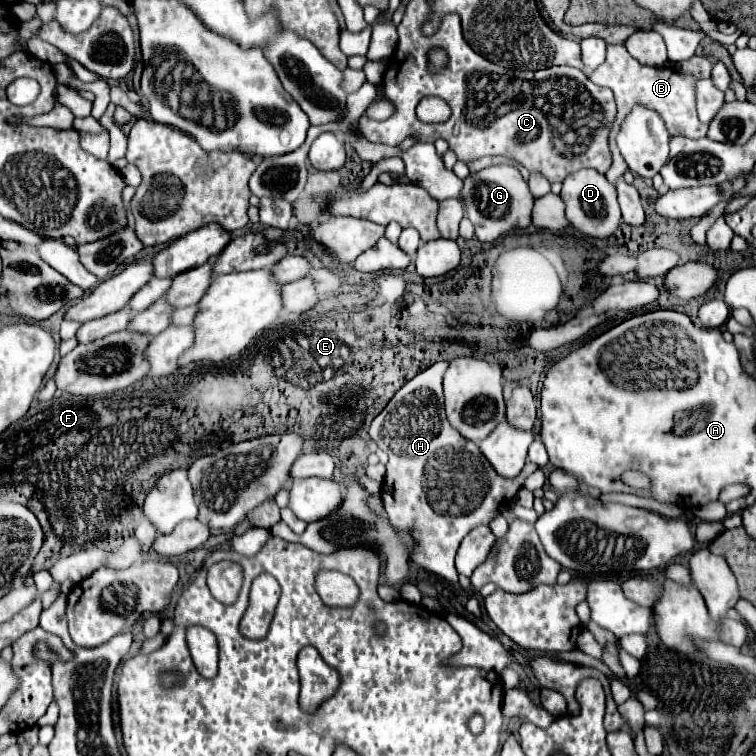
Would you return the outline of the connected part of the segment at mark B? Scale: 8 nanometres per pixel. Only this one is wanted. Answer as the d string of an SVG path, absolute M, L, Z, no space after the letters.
M608 45L608 55L606 55L606 61L596 69L592 71L590 79L596 83L596 85L602 85L602 87L610 87L614 91L614 97L616 97L616 105L618 105L618 115L616 115L616 125L612 127L612 133L610 133L610 147L612 147L612 167L608 169L606 173L606 179L610 183L616 183L626 171L626 163L620 155L620 151L616 151L616 145L614 145L614 139L620 131L620 125L622 121L626 119L626 115L632 111L632 107L636 105L644 105L652 111L656 111L664 123L666 123L666 129L672 137L676 135L682 135L682 137L690 137L690 139L700 139L700 137L706 137L706 125L698 121L696 117L696 103L694 103L694 85L696 81L692 81L692 77L682 77L676 69L672 67L646 67L646 65L640 65L626 49L624 45Z

